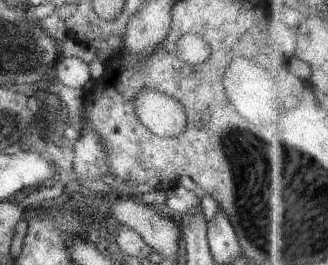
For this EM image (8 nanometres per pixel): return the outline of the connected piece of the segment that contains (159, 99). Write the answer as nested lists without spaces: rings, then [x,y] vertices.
[[[143,89],[133,99],[139,121],[159,138],[181,136],[186,129],[184,107],[175,98],[155,89]]]

